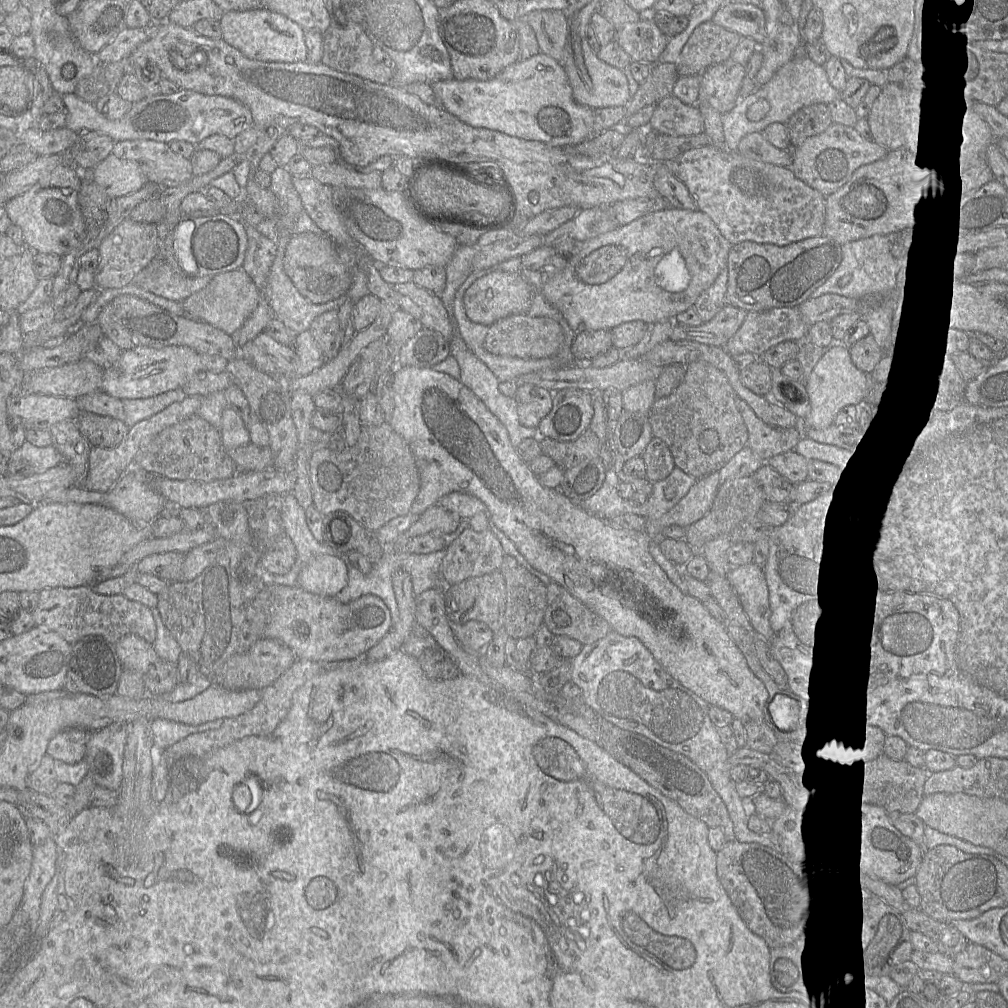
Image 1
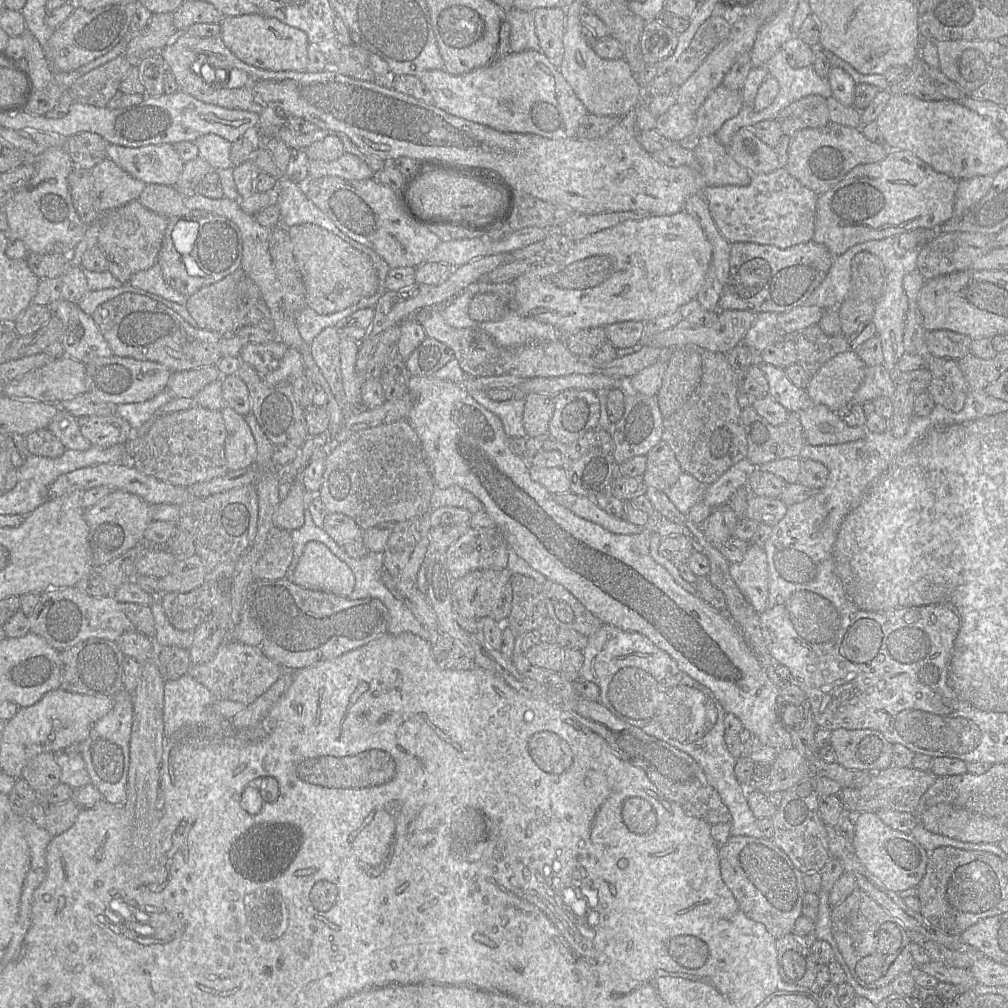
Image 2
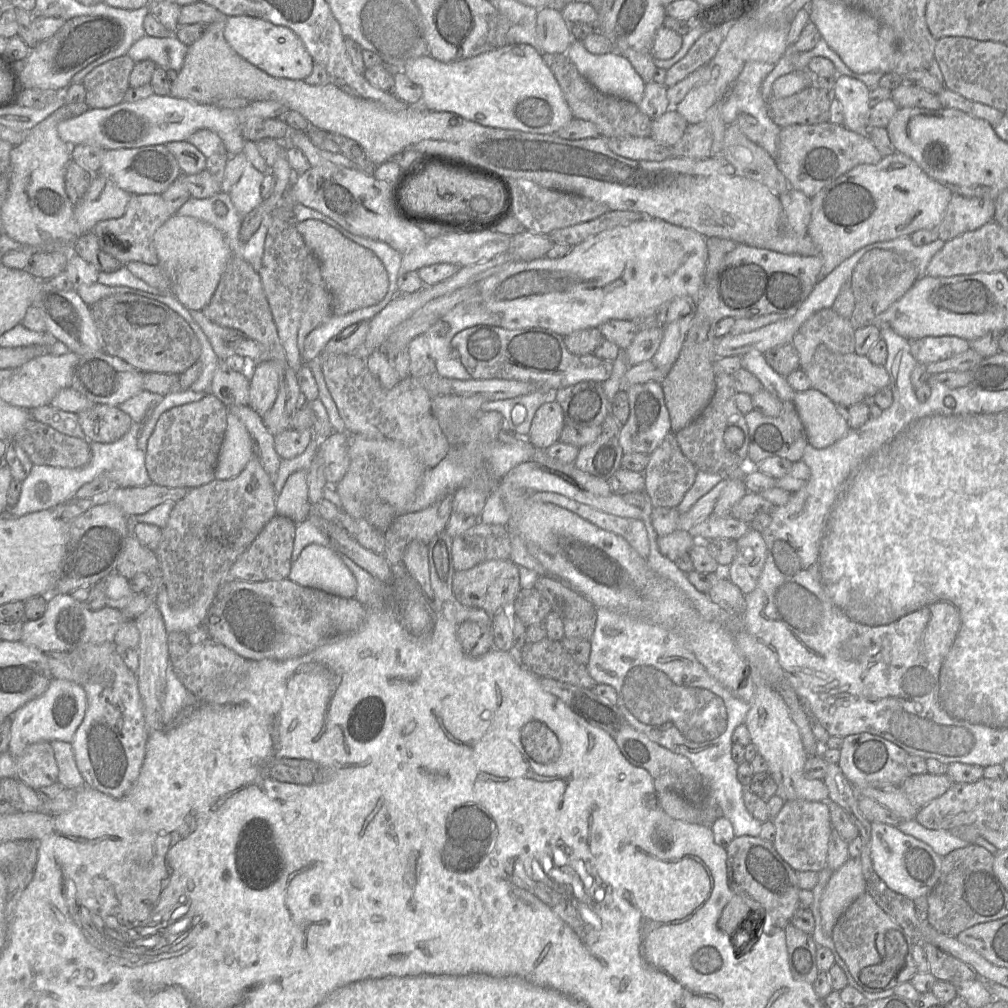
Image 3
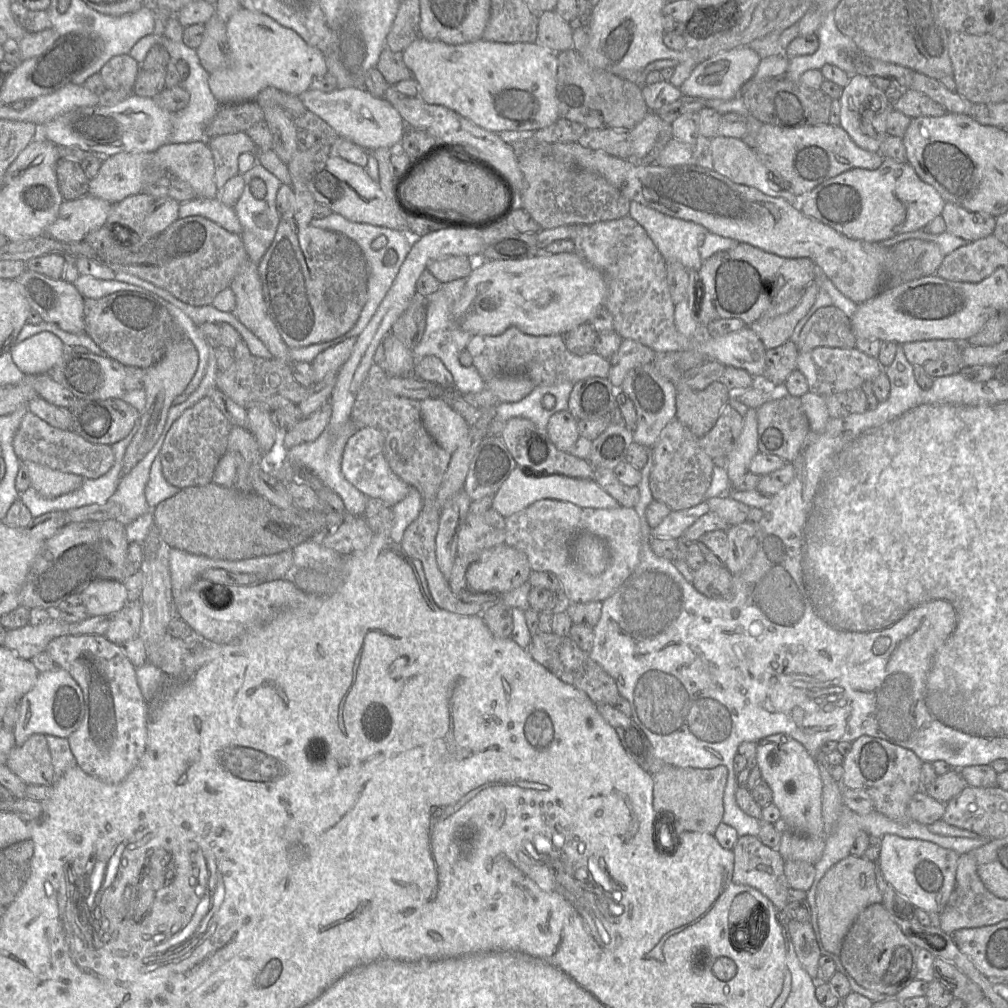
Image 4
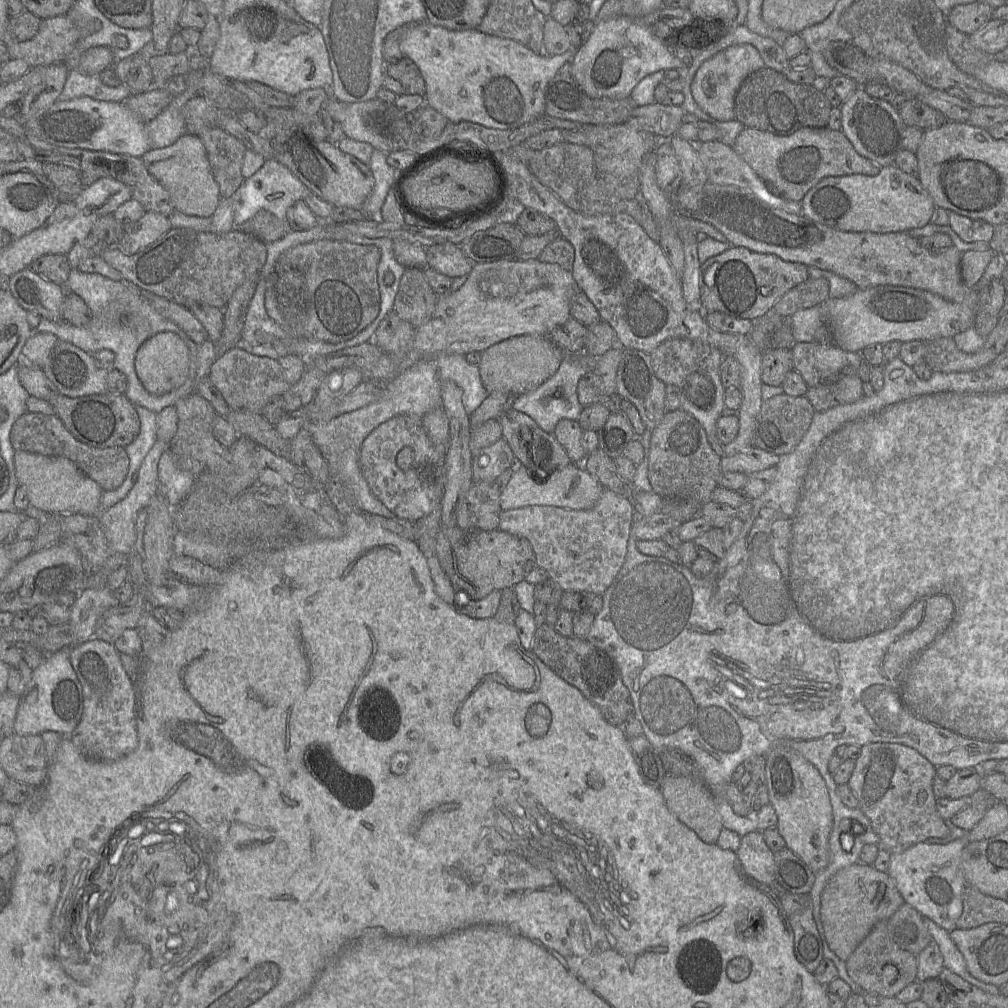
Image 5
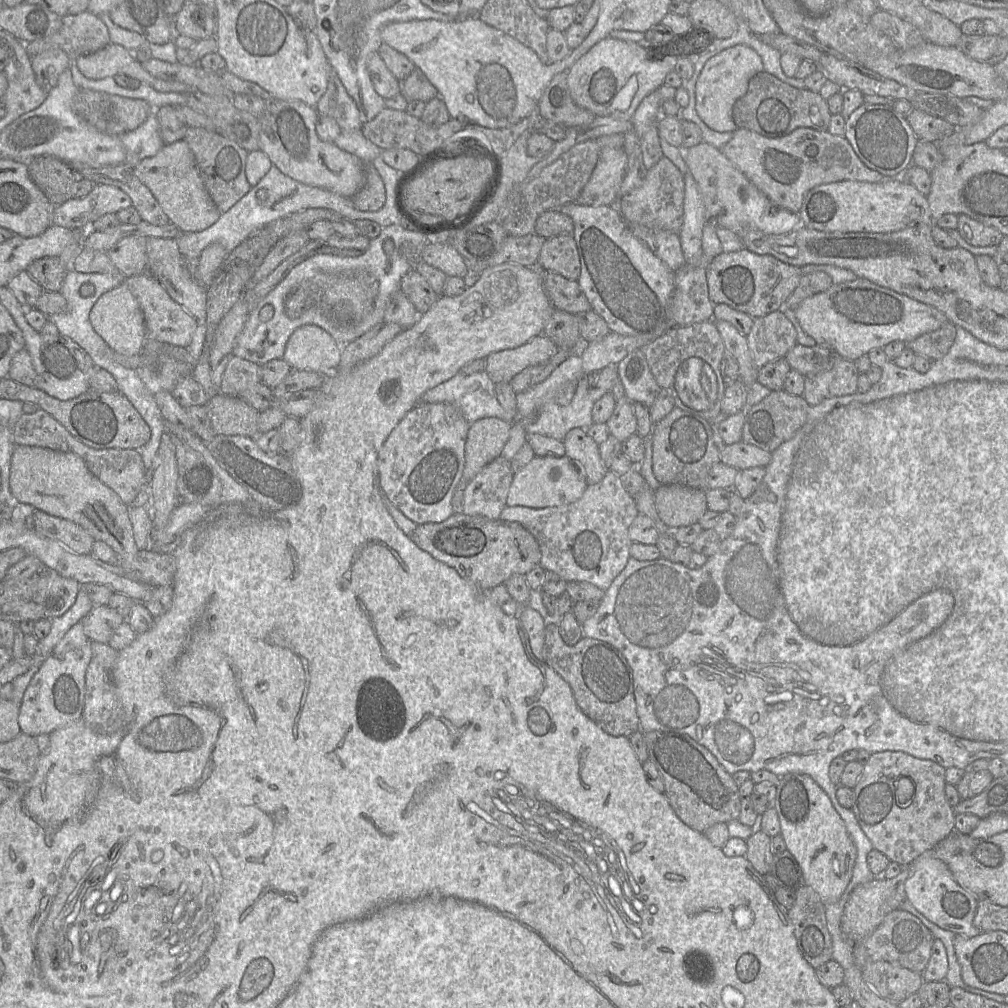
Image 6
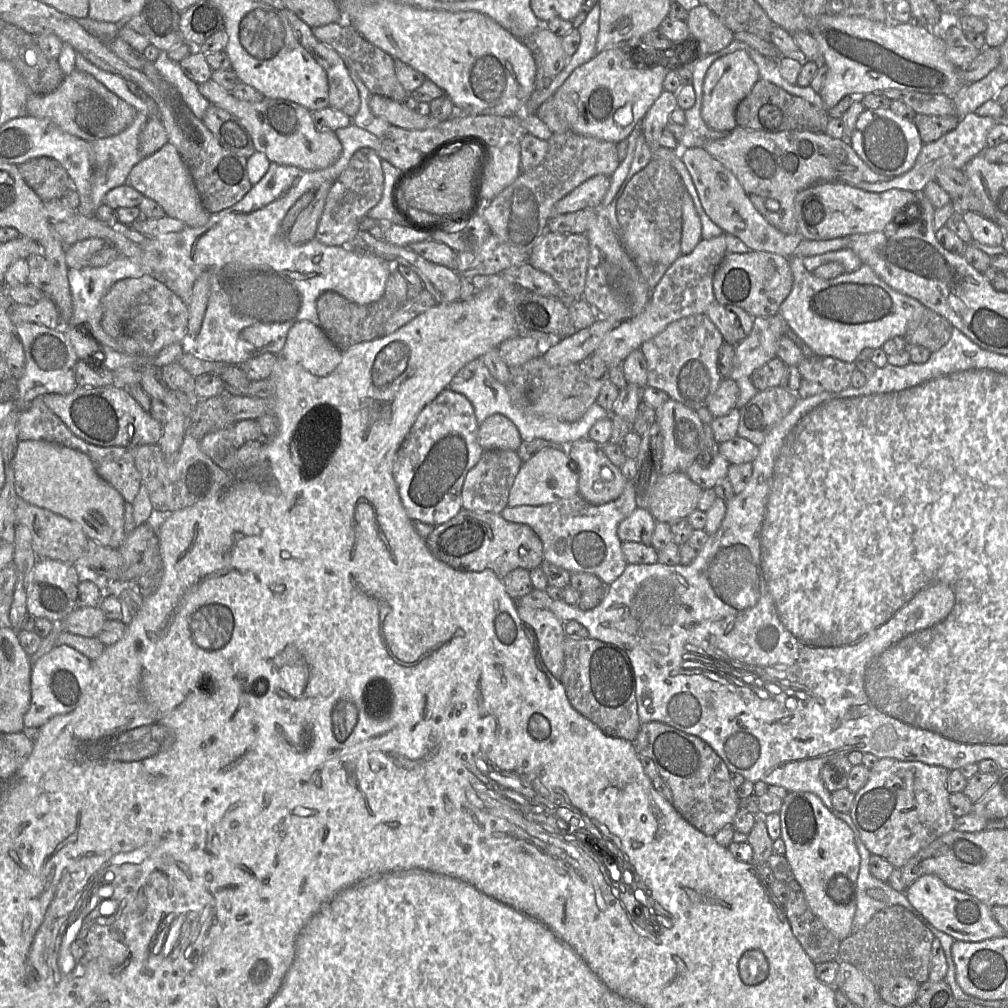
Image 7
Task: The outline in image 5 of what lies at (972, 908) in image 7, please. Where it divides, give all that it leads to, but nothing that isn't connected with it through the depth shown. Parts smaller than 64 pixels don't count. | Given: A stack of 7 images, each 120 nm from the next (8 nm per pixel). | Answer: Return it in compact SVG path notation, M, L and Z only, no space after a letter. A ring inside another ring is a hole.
M967 835L949 844L917 843L903 851L892 852L887 874L894 881L905 904L923 917L928 917L947 932L957 929L956 923L963 911L963 893L966 886L961 854L968 845Z

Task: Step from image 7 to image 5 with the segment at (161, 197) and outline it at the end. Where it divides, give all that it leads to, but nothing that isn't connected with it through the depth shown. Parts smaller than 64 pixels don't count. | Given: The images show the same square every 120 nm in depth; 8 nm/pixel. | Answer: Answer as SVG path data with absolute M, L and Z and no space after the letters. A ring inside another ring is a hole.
M183 134L168 147L148 150L141 159L152 177L168 191L174 211L212 217L220 202L219 186L199 136Z

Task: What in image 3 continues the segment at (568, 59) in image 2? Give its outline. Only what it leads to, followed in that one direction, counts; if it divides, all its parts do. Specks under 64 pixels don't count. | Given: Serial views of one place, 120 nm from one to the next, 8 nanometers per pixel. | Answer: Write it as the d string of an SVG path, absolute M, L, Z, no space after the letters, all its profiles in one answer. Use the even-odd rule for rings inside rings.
M573 39L565 54L576 66L579 73L600 92L629 100L637 105L641 102L646 83L636 72L631 62L619 52L591 53L585 48L582 41Z

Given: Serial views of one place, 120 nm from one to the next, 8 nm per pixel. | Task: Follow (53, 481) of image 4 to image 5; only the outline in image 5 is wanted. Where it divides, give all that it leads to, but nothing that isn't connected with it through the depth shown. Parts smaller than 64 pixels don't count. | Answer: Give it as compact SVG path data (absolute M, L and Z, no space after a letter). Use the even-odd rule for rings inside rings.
M17 450L14 452L15 474L19 485L25 487L31 507L46 514L81 513L96 515L102 512L100 508L103 489L94 480L84 474L74 462L61 456L44 456Z

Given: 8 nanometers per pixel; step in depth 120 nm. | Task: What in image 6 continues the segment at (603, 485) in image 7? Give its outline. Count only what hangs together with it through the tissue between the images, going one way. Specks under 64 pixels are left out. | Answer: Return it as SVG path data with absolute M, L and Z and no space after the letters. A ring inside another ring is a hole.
M584 428L571 429L562 440L565 455L583 471L588 485L598 483L608 472L601 460L599 445Z

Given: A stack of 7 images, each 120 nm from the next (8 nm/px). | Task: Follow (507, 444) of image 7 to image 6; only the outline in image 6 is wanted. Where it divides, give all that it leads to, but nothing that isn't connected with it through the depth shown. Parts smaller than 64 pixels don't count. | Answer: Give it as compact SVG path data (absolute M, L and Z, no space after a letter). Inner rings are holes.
M496 417L482 418L470 425L465 443L463 475L452 498L454 513L463 512L466 485L486 464L500 456L509 439L511 425Z

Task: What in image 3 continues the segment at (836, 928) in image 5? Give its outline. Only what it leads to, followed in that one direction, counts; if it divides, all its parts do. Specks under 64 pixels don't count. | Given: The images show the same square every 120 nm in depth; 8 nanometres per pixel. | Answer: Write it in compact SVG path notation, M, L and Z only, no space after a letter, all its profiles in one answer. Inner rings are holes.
M849 858L832 873L823 891L820 913L825 935L832 936L833 928L839 917L865 892L866 883L861 862L857 858Z

